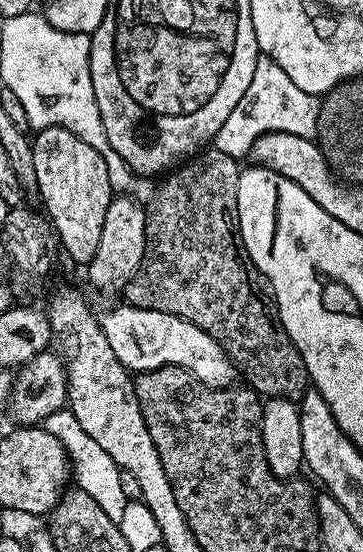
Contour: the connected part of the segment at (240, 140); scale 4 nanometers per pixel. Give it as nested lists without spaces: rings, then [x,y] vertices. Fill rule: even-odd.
[[[280,64],[262,66],[262,70],[270,70],[274,78],[270,78],[270,74],[262,74],[262,78],[258,78],[258,86],[262,86],[262,90],[258,90],[258,94],[254,94],[254,90],[246,90],[244,96],[240,96],[240,104],[232,108],[232,116],[228,116],[224,124],[220,124],[220,132],[212,143],[213,149],[241,159],[261,134],[292,132],[293,135],[302,135],[305,138],[314,138],[317,135],[320,121],[317,101],[308,92],[302,93],[302,102],[306,102],[306,106],[302,106],[302,118],[294,118],[294,126],[290,126],[286,118],[290,118],[290,110],[294,110],[294,106],[282,106],[282,90],[286,90],[291,82],[286,82],[286,73],[284,68],[280,68]],[[274,98],[278,98],[278,106],[274,106]]]

